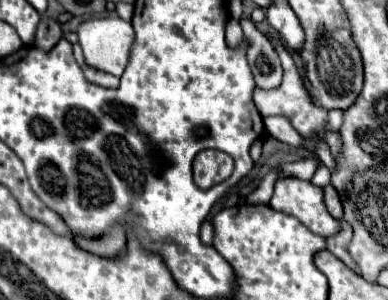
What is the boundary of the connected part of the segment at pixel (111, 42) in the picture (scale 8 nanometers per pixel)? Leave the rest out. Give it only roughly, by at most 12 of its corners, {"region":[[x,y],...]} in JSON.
{"region":[[121,17],[77,35],[89,65],[121,77],[135,35]]}

